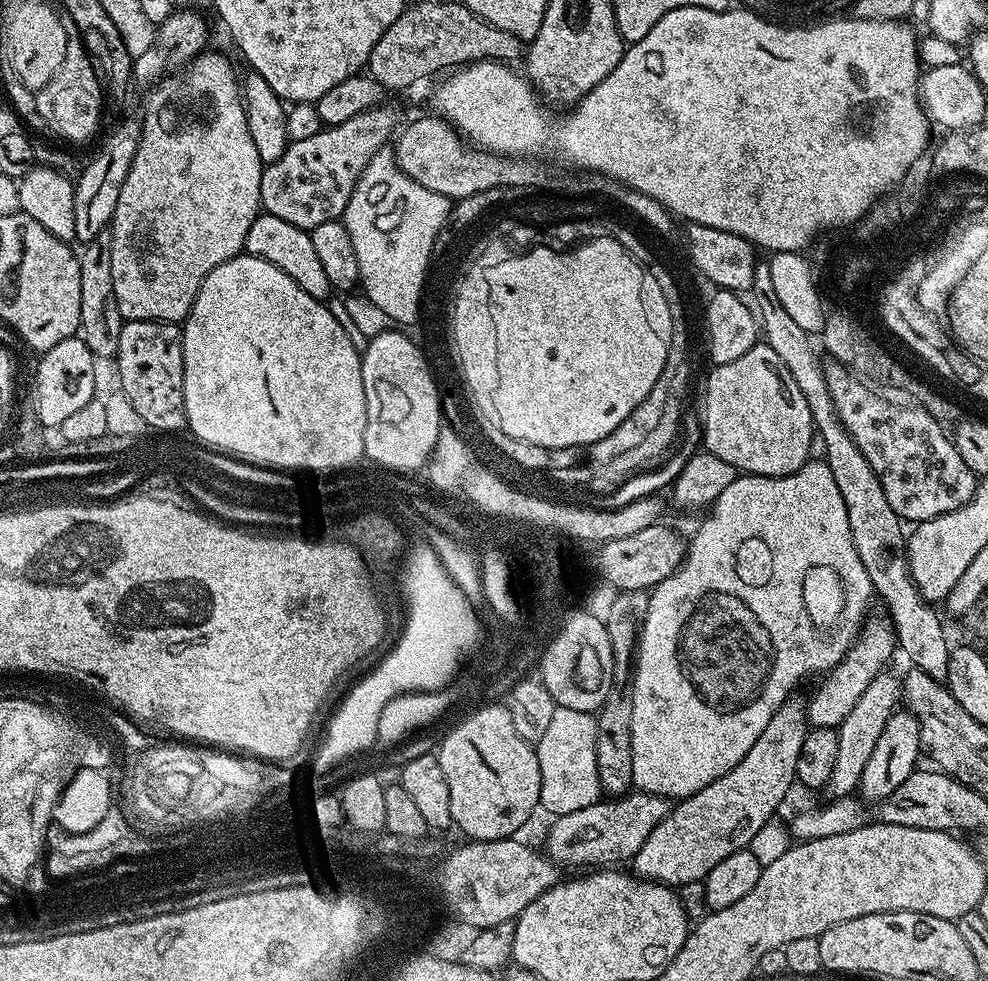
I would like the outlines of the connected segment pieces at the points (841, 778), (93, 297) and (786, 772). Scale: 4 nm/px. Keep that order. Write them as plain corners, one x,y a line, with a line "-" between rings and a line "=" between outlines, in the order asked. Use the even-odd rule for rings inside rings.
891,670
879,672
866,686
866,694
858,698
858,703
850,714
836,729
838,734
838,758
834,761
834,774
830,774
830,782
826,789
829,797
851,796
859,789
862,770
866,770
866,762
870,762
870,754
874,754
874,746
878,743
886,722
892,713
897,711
902,700
902,680
899,675
895,676
=
111,235
96,236
81,248
84,249
79,249
78,255
82,274
82,310
78,336
86,342
93,356
101,361
111,361
118,350
118,338
122,338
122,326
125,321
118,310
118,298
114,298
114,273
110,271
=
793,694
774,710
774,718
766,722
766,730
758,734
758,742
746,750
746,758
722,778
714,778
710,786
702,786
698,794
673,803
666,818
654,826
650,838
642,842
642,850
633,856
630,868
635,875
655,884
679,886
704,880
722,862
738,850
751,845
754,834
773,819
780,803
797,783
798,754
808,736
808,701

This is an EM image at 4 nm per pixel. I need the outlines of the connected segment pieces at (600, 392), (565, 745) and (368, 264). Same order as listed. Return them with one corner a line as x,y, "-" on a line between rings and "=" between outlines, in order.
596,240
596,244
580,248
580,252
573,251
572,256
556,256
556,252
532,252
532,256
525,260
508,260
508,264
492,269
484,279
486,289
492,293
496,333
499,335
501,389
498,411
500,425
504,424
504,434
515,440
528,440
535,449
542,444
564,444
583,449
587,440
604,436
608,428
618,428
624,417
639,406
653,389
666,365
667,354
664,348
660,348
660,339
656,340
652,328
648,328
648,323
644,324
644,312
640,312
640,276
636,276
636,268
632,268
635,258
618,240
=
558,708
546,725
540,743
535,745
540,767
540,808
552,812
553,817
574,814
574,810
595,804
601,797
596,764
595,715
=
388,150
374,154
374,158
358,178
354,194
350,194
342,223
346,226
346,234
350,234
354,255
358,257
359,287
383,313
389,315
393,325
408,326
404,324
416,324
421,319
421,296
425,280
430,275
428,263
431,260
431,250
436,247
445,231
448,211
452,206
453,201
447,200
442,194
434,194
434,190
418,186
414,178
410,178
396,165
395,155

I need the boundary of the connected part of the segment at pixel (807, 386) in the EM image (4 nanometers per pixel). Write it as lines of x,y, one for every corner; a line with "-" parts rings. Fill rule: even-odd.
762,260
760,274
754,274
754,282
750,289
750,296
755,306
765,343
771,346
776,354
786,364
798,390
810,406
813,427
817,435
822,438
824,444
825,461
828,463
836,485
844,498
848,512
848,522
852,540
870,576
871,584
877,597
881,597
888,606
891,623
897,637
897,643
901,653
904,652
915,669
928,673
938,681
945,681
951,673
949,654
951,645
946,640
946,634
942,628
942,622
936,614
933,605
922,599
920,591
908,572
907,539
903,532
903,521
890,506
890,502
883,493
882,484
878,476
874,474
870,462
862,454
857,444
849,436
849,432
842,426
841,420
834,410
833,399
830,398
829,387
826,386
823,361
819,360
811,335
802,329
783,309
775,293
774,280
771,277
768,261

